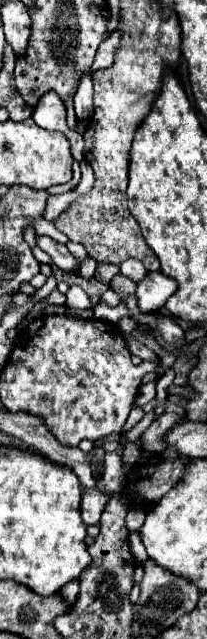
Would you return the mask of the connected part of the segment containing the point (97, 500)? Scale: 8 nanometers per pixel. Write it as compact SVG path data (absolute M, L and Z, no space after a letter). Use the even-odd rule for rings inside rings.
M82 489L82 501L80 501L80 513L86 525L98 525L100 515L106 509L108 497L100 493L98 489Z

